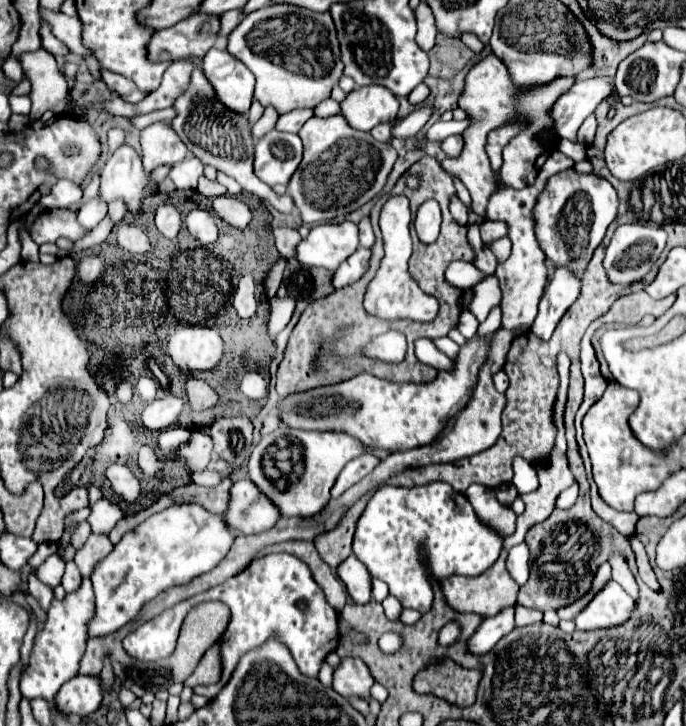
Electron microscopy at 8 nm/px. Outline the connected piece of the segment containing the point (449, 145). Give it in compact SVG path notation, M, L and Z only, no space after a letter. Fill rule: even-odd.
M449 136L449 138L445 138L445 140L441 142L441 148L443 148L443 152L445 152L447 156L455 158L455 156L459 156L461 150L463 150L463 138L461 138L461 136Z

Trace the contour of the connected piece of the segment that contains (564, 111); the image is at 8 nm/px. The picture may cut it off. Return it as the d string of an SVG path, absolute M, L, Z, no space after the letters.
M589 78L577 82L565 96L553 106L553 118L557 124L559 138L577 142L577 131L581 122L595 112L603 98L607 98L615 88L613 78Z

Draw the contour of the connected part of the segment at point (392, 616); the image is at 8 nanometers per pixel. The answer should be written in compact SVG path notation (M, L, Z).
M387 596L383 600L383 608L385 608L385 616L391 620L391 622L399 622L399 616L401 616L401 610L403 606L399 604L399 600L395 596Z

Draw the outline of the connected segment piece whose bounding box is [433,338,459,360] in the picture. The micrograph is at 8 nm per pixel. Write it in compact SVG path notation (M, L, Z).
M441 338L441 340L433 340L435 342L435 346L441 350L441 352L445 352L451 360L455 360L457 356L459 356L459 346L451 340L451 338Z

